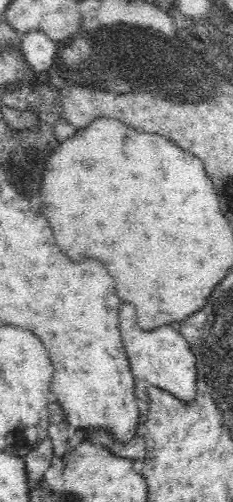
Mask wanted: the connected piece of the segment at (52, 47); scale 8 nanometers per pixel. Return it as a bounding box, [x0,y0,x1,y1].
[20,30,57,73]

